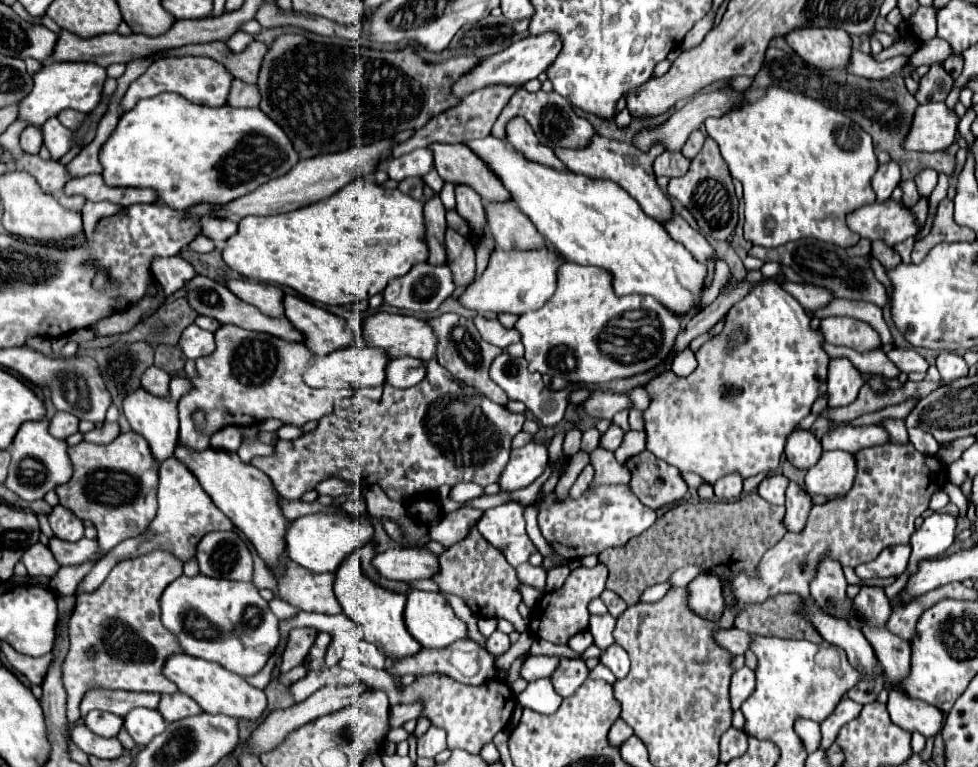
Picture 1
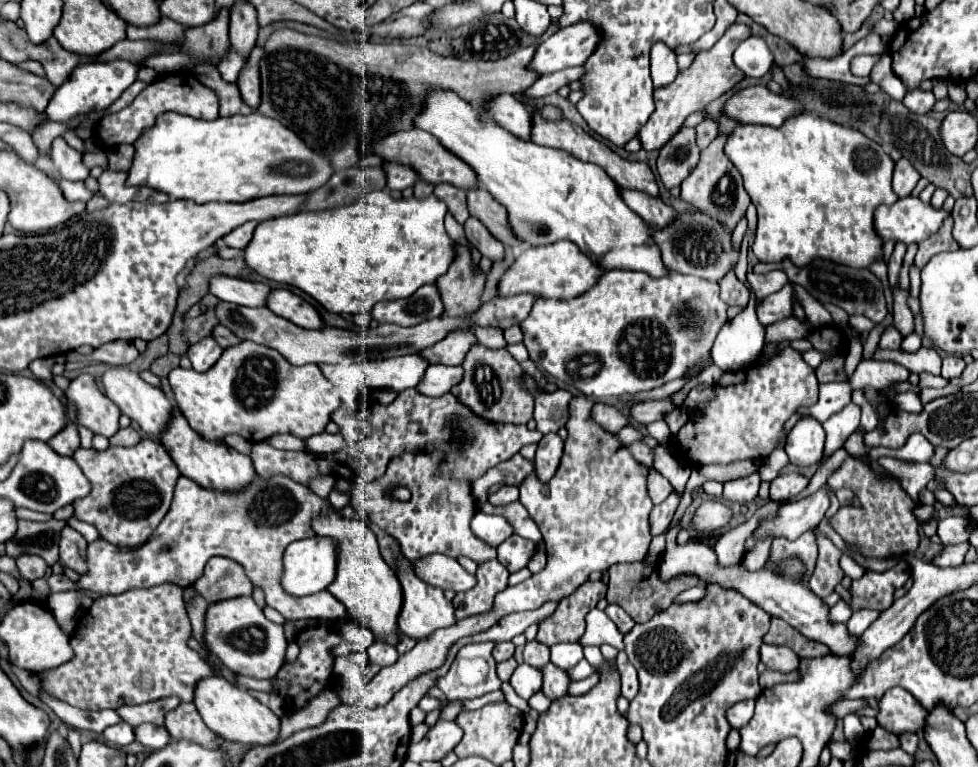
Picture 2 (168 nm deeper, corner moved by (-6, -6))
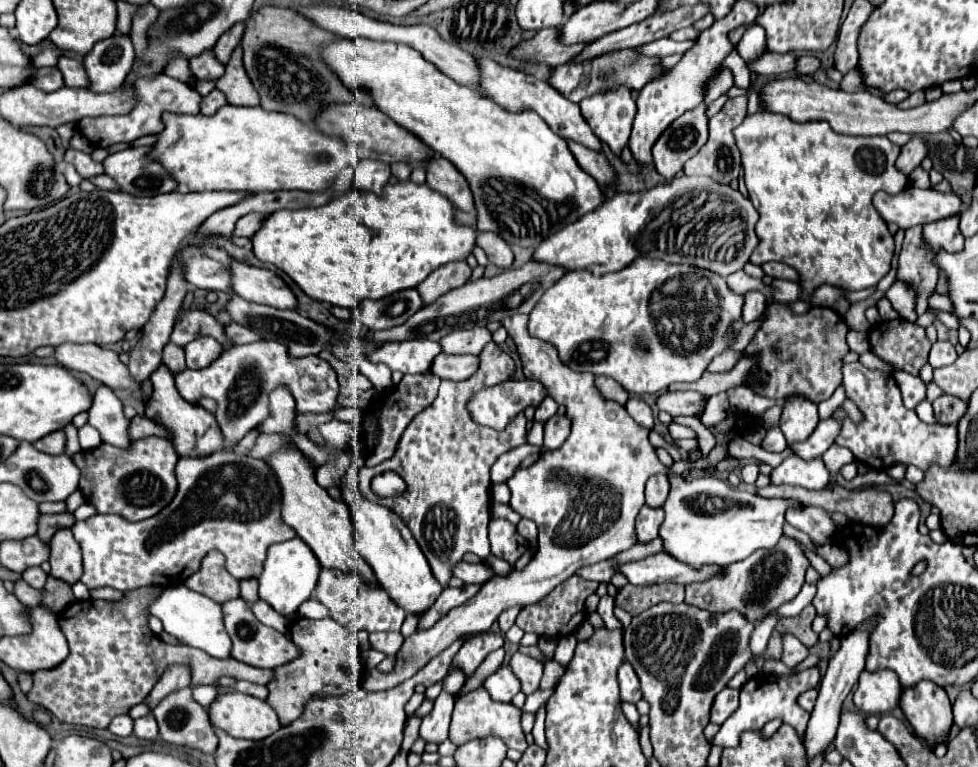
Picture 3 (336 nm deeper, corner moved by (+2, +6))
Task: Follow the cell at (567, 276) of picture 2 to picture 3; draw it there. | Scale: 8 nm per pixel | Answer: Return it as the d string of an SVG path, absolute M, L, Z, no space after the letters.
M682 175L644 193L616 193L596 211L544 239L534 249L532 261L558 265L566 271L586 269L592 275L606 275L620 271L634 257L650 257L728 277L744 267L756 247L756 219L754 205L740 191L712 183L712 179Z

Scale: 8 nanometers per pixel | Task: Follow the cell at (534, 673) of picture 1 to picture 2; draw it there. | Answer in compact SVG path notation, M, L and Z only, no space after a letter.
M522 663L522 665L518 665L516 671L512 673L510 685L512 685L512 689L516 691L518 697L530 699L530 697L532 697L534 693L538 693L540 687L542 687L542 673L540 673L540 669L534 669L534 667Z

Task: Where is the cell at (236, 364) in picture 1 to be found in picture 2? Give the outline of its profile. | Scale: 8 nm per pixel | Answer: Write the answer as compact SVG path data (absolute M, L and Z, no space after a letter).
M242 341L234 347L228 347L218 363L206 373L178 367L168 379L176 395L176 405L182 409L190 427L204 439L224 439L228 433L236 433L246 441L264 441L276 433L292 433L296 437L308 439L312 435L324 433L330 415L340 407L340 397L334 393L332 383L322 375L318 365L292 367L276 349L252 341Z

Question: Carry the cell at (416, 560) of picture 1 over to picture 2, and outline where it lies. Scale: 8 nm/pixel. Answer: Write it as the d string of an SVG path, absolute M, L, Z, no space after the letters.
M430 555L414 561L414 565L420 579L440 589L468 591L476 585L476 577L466 573L456 559L446 555Z

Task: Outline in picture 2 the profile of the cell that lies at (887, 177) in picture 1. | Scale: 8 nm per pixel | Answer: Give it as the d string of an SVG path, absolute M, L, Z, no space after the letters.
M902 157L894 169L894 179L892 179L894 193L898 197L908 197L912 193L912 189L916 187L918 179L920 179L920 173L912 167L912 163L908 163L908 159Z

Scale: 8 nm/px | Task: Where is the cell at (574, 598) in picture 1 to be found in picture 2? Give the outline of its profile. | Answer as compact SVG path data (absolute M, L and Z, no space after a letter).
M586 581L572 597L558 603L556 611L538 625L536 641L544 645L554 643L574 643L584 633L584 619L590 609L596 607L600 599L606 597L606 585L602 581Z

